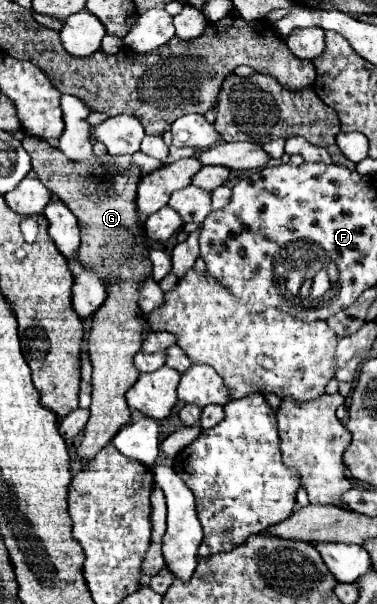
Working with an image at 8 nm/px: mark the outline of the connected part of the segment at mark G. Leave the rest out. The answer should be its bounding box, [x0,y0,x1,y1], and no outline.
[24,136,150,464]

